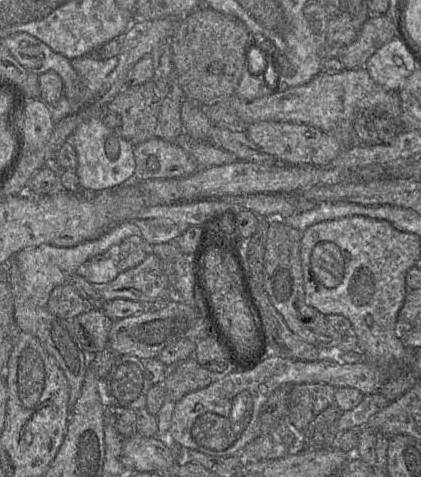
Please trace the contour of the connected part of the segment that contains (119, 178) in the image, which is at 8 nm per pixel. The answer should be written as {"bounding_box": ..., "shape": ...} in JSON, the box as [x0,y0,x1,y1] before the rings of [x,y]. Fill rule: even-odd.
{"bounding_box":[69,118,135,193],"shape":[[[100,118],[81,122],[69,140],[77,153],[76,174],[81,188],[87,193],[99,193],[126,183],[135,172],[134,145],[109,128]]]}

